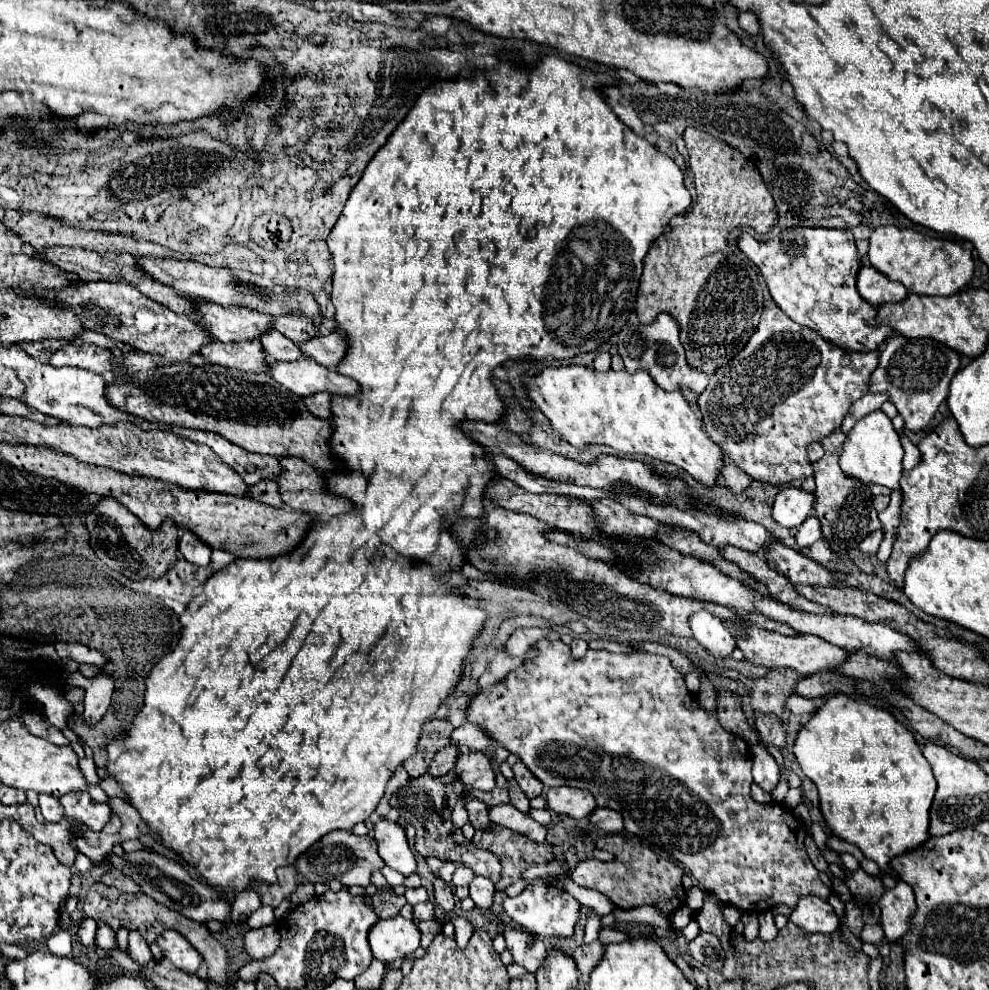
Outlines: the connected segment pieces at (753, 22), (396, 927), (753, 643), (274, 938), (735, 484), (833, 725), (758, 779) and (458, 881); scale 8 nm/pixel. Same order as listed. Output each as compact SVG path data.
M742 13L738 15L738 25L750 33L750 35L758 35L760 33L760 27L758 27L758 19L754 17L754 13Z
M402 915L378 919L378 923L370 927L368 943L374 959L382 963L392 963L414 953L420 947L420 931Z
M746 627L746 639L734 637L736 647L744 653L744 659L748 659L754 665L764 665L768 669L776 667L790 667L796 669L802 675L816 673L820 669L834 669L842 665L848 657L848 651L842 651L840 647L834 647L832 643L826 643L824 639L818 639L814 635L780 635L774 631L762 631L760 627Z
M272 925L260 927L260 929L250 929L244 937L246 951L254 959L270 957L278 949L278 943L280 943L280 935L278 935L278 929Z
M726 459L726 465L722 467L722 477L726 479L728 489L732 489L732 493L736 493L736 495L742 493L750 485L750 477L744 471L740 471L738 467L734 467L734 463L730 463L728 459Z
M834 695L798 731L794 755L804 775L818 787L820 813L832 835L860 847L864 857L874 861L880 871L892 873L898 879L890 867L890 861L896 855L902 855L908 849L928 841L930 805L936 793L936 779L930 771L930 765L922 757L914 735L904 729L888 711L862 701L854 701L846 695Z
M760 745L752 747L750 751L752 757L752 775L754 775L754 783L760 785L766 793L772 793L772 789L778 785L780 781L780 767L776 765L776 761L766 753L766 749L762 749Z
M460 865L454 873L454 885L468 885L472 879L474 879L474 871L470 871L464 865Z

